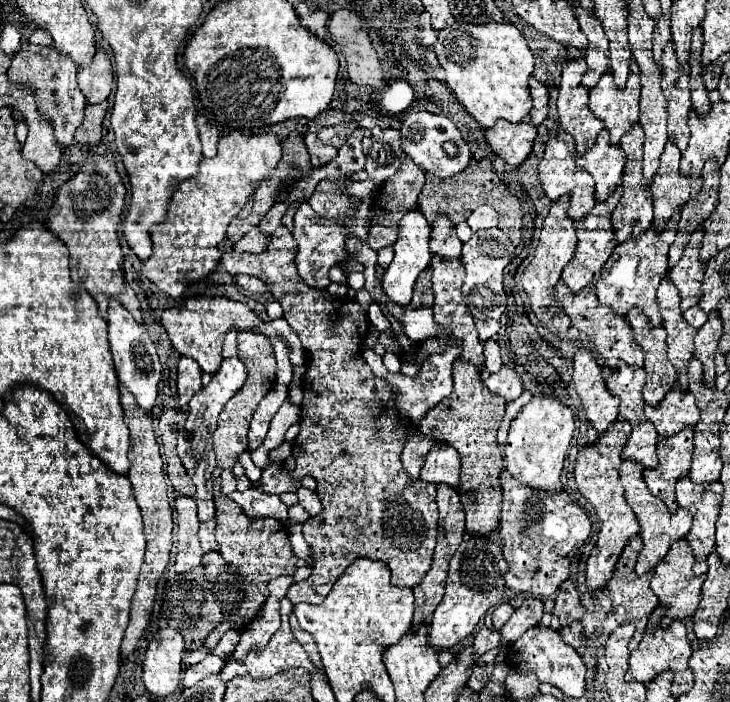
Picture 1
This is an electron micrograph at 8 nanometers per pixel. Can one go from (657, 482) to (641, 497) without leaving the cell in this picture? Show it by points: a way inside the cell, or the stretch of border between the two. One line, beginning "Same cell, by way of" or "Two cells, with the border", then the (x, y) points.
Two cells, with the border (643, 468), (643, 480), (646, 482), (650, 493), (654, 497), (661, 499), (672, 513), (676, 513), (679, 508)

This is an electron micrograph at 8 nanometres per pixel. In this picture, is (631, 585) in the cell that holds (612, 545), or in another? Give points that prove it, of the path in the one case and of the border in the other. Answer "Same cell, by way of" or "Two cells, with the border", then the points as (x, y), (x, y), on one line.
Two cells, with the border (607, 590), (611, 578), (614, 576), (616, 563), (624, 547), (634, 535), (639, 534)

